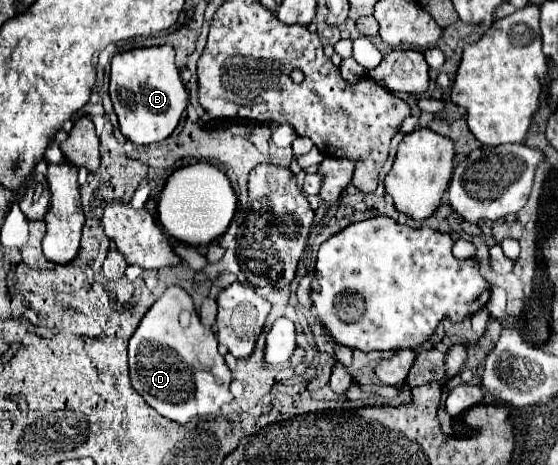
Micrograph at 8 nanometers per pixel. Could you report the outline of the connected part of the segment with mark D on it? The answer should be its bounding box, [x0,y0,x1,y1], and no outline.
[128,287,232,423]

